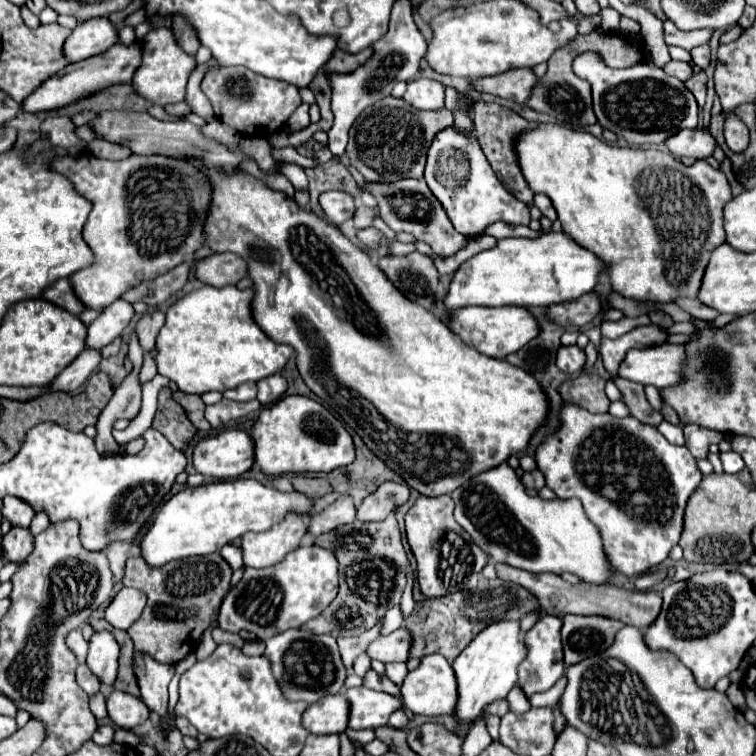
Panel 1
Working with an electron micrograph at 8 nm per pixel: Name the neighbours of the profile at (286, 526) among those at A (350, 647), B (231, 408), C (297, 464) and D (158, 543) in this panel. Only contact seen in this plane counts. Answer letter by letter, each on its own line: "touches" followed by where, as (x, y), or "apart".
A: apart
B: apart
C: apart
D: touches (273, 524)

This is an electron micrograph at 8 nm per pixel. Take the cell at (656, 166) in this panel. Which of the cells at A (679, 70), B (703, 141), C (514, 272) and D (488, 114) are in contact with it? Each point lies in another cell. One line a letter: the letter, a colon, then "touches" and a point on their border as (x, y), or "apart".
A: apart
B: touches (673, 154)
C: touches (587, 248)
D: touches (518, 163)

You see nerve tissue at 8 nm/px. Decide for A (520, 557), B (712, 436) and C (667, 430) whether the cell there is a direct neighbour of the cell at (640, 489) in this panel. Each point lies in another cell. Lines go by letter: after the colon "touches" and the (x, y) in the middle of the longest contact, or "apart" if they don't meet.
A: touches (595, 525)
B: touches (690, 452)
C: touches (666, 438)

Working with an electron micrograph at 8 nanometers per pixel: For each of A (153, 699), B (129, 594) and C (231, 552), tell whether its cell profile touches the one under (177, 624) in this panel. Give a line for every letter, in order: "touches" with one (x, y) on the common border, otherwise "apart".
A: touches (154, 658)
B: touches (144, 605)
C: touches (226, 561)

